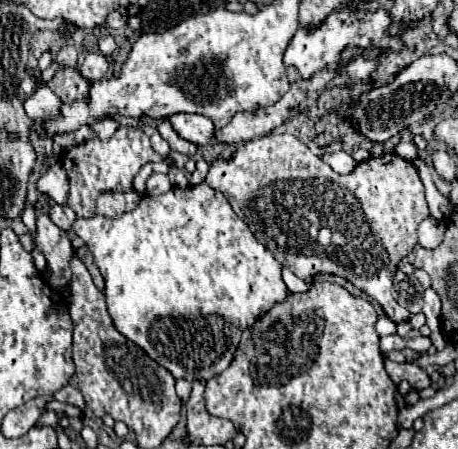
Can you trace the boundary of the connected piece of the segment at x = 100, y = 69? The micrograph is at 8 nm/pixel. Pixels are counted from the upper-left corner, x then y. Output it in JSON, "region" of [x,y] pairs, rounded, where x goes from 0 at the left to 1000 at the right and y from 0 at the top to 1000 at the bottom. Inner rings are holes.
{"region":[[[194,118],[172,154],[172,163],[194,180],[225,176],[234,167],[234,158],[238,158],[238,140],[221,118]]]}

